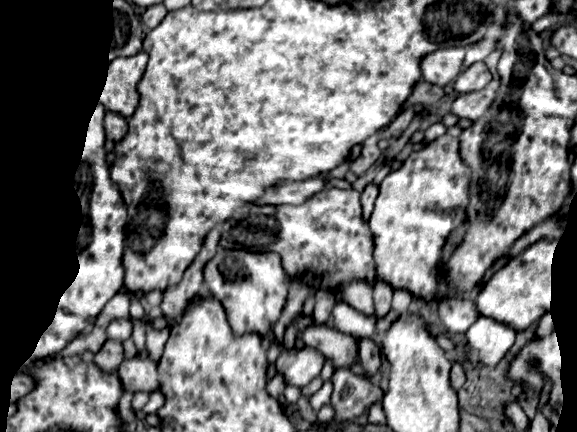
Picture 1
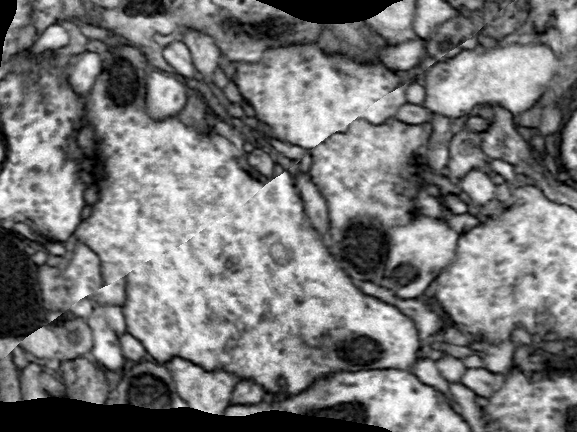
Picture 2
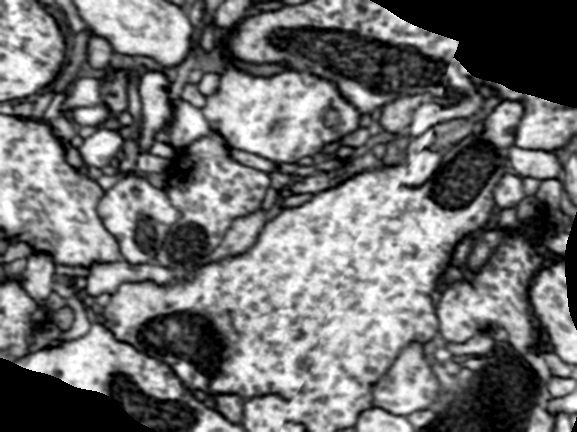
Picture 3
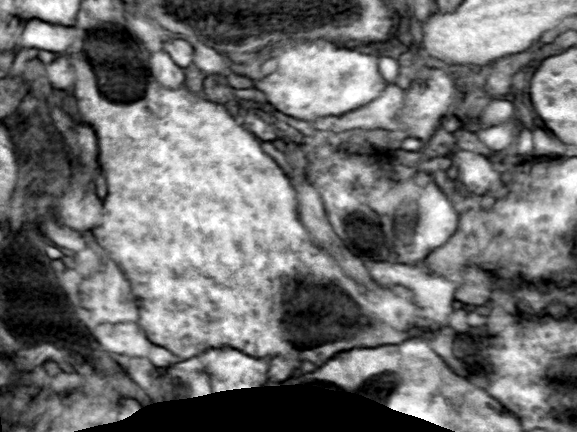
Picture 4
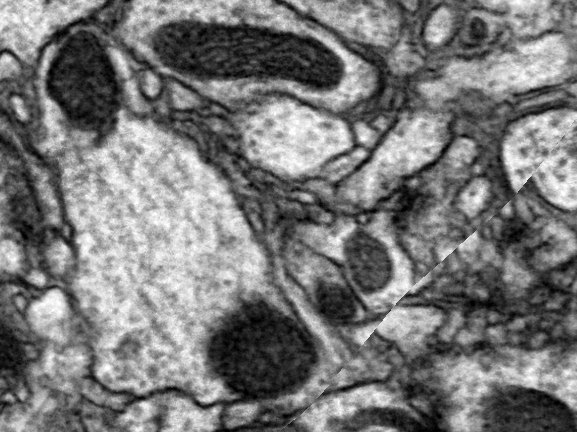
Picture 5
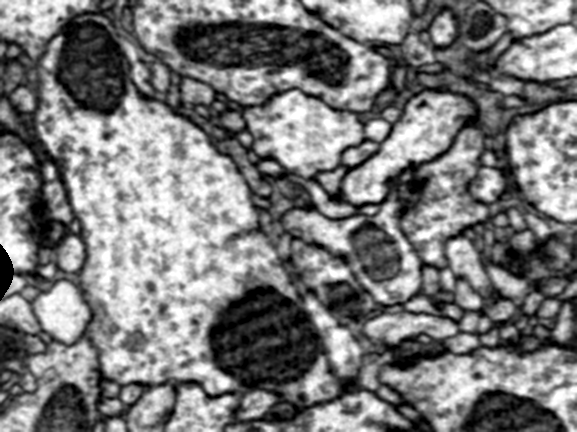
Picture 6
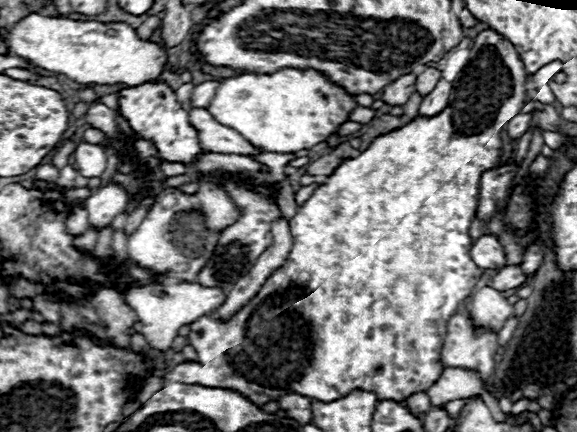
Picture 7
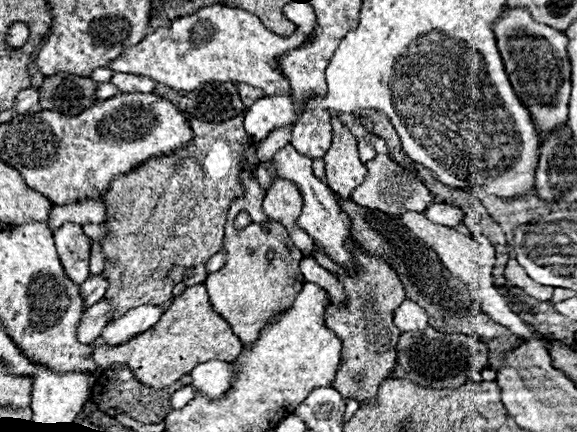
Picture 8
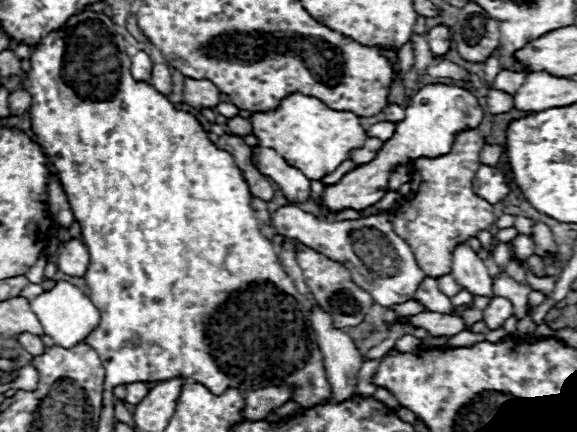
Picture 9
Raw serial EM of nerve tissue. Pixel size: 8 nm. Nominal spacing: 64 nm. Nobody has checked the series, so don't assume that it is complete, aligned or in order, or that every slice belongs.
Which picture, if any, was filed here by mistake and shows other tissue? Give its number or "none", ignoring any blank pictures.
8

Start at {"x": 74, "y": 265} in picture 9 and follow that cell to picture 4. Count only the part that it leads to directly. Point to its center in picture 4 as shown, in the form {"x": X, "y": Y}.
{"x": 80, "y": 207}

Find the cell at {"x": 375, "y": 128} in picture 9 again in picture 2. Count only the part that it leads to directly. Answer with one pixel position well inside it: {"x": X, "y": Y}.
{"x": 414, "y": 94}

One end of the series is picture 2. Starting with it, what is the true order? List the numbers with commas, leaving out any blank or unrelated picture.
2, 1, 3, 4, 7, 5, 6, 9

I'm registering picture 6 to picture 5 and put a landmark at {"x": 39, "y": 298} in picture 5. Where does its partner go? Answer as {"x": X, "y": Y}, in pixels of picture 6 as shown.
{"x": 47, "y": 290}

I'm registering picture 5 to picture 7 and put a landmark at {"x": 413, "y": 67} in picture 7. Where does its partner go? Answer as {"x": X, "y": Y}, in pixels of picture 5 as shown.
{"x": 166, "y": 70}

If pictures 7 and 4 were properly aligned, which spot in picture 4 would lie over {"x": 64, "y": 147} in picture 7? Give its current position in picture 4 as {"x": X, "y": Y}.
{"x": 531, "y": 119}

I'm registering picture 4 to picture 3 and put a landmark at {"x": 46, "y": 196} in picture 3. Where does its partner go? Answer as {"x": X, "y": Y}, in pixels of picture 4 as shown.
{"x": 508, "y": 233}

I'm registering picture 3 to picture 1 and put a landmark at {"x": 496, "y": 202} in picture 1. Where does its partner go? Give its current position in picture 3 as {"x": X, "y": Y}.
{"x": 329, "y": 39}

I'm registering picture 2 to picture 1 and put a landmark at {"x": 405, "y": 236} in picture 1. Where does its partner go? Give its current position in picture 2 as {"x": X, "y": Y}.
{"x": 337, "y": 111}

